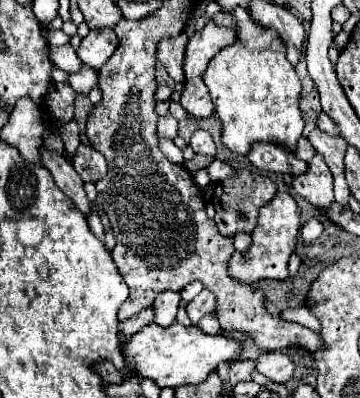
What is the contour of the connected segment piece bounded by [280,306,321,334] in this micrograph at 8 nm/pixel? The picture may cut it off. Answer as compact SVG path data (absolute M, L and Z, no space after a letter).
M306 306L287 309L281 313L280 318L285 321L299 323L317 334L320 333L321 324L319 320Z

